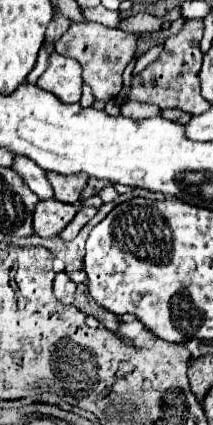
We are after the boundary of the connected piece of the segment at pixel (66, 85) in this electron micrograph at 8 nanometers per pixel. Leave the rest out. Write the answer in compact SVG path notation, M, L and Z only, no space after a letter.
M52 53L38 87L56 95L62 103L78 103L82 93L82 69L74 59Z

